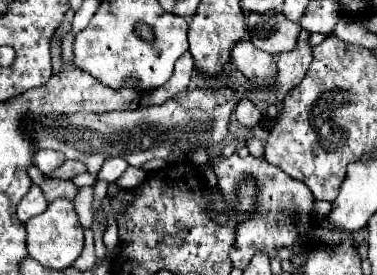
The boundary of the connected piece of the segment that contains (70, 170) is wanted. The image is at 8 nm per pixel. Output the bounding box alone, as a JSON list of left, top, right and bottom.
[48,160,86,180]

